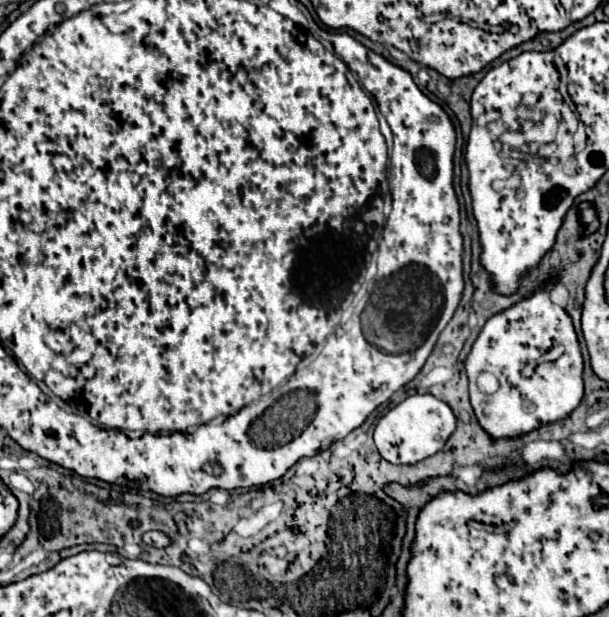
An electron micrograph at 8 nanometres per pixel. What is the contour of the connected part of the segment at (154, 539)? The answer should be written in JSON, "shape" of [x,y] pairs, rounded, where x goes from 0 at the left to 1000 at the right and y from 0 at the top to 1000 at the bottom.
{"shape":[[[241,861],[241,864],[235,867],[235,877],[238,877],[241,883],[251,883],[251,887],[271,887],[271,883],[278,883],[274,867],[268,867],[264,861]]]}

